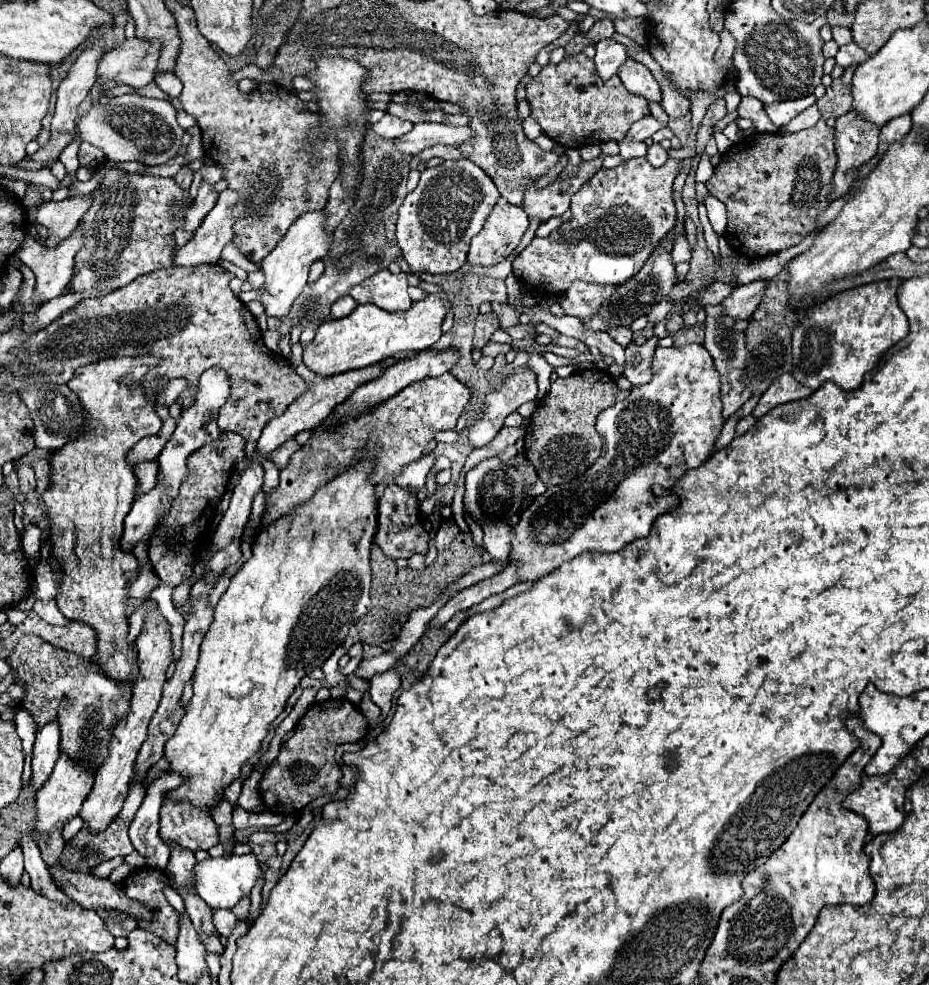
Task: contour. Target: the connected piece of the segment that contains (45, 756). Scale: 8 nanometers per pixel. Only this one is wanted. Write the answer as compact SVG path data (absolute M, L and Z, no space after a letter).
M58 722L46 724L40 732L36 732L34 752L32 752L32 778L30 788L40 790L52 774L52 768L60 756L60 728Z

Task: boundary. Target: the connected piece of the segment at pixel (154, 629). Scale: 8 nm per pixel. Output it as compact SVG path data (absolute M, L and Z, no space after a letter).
M152 608L144 616L144 628L140 636L136 638L136 650L138 650L138 666L140 666L140 676L132 686L132 700L130 700L130 712L128 716L116 726L112 742L110 742L110 756L98 770L94 778L94 786L90 794L86 796L80 818L88 826L90 832L102 832L110 826L110 822L118 816L126 796L128 796L128 784L130 776L134 774L134 760L138 754L138 748L146 740L146 728L152 718L152 714L158 708L160 696L162 696L162 686L166 682L166 670L172 662L172 636L170 636L170 624L168 620L160 614L158 608Z

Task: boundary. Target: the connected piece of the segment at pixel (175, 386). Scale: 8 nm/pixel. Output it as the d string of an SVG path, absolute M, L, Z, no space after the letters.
M174 378L174 380L170 380L170 384L168 384L168 388L166 388L166 392L162 394L160 400L162 400L166 406L170 406L186 388L188 388L188 380L186 380L186 378Z

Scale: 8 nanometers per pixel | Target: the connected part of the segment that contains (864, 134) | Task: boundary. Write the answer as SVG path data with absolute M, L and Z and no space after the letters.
M854 110L836 118L834 138L838 168L834 174L834 192L830 200L844 196L852 188L862 164L874 158L878 148L878 134L880 128L876 124L870 124L868 120L862 120L862 116L858 116L858 112Z

